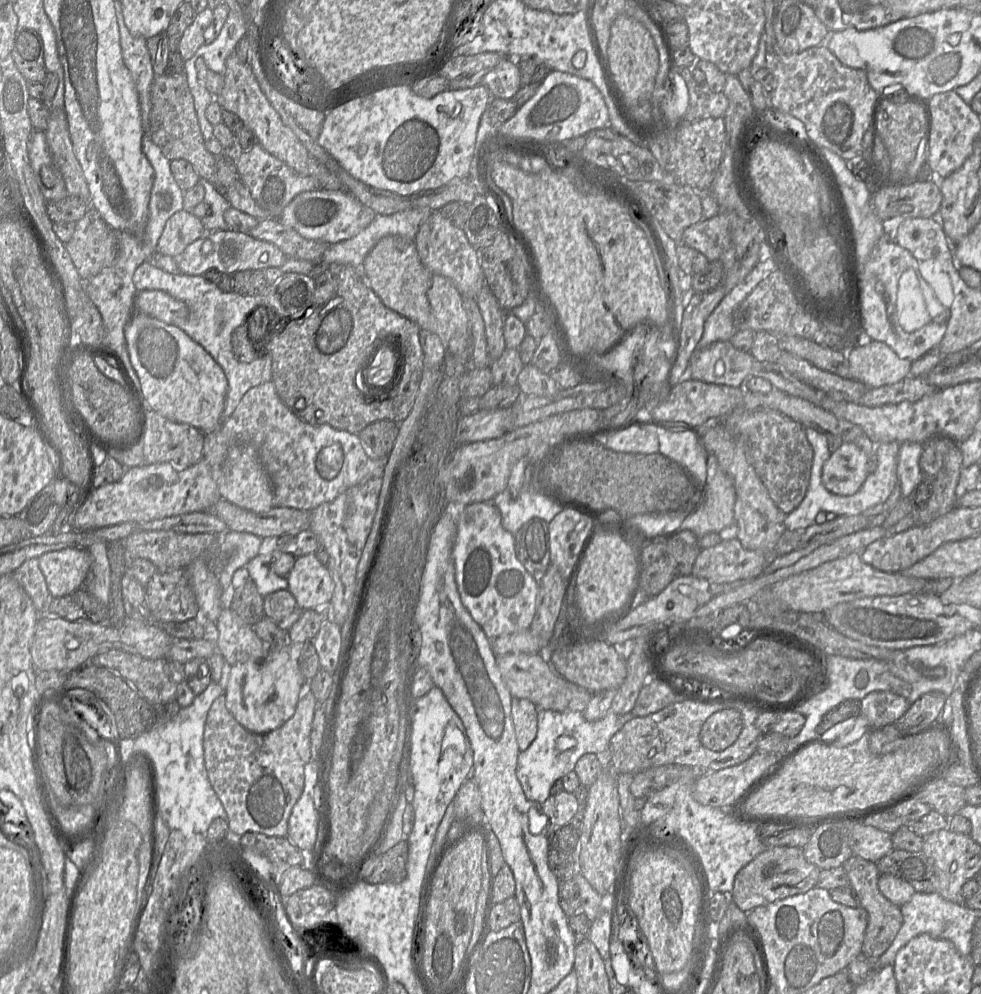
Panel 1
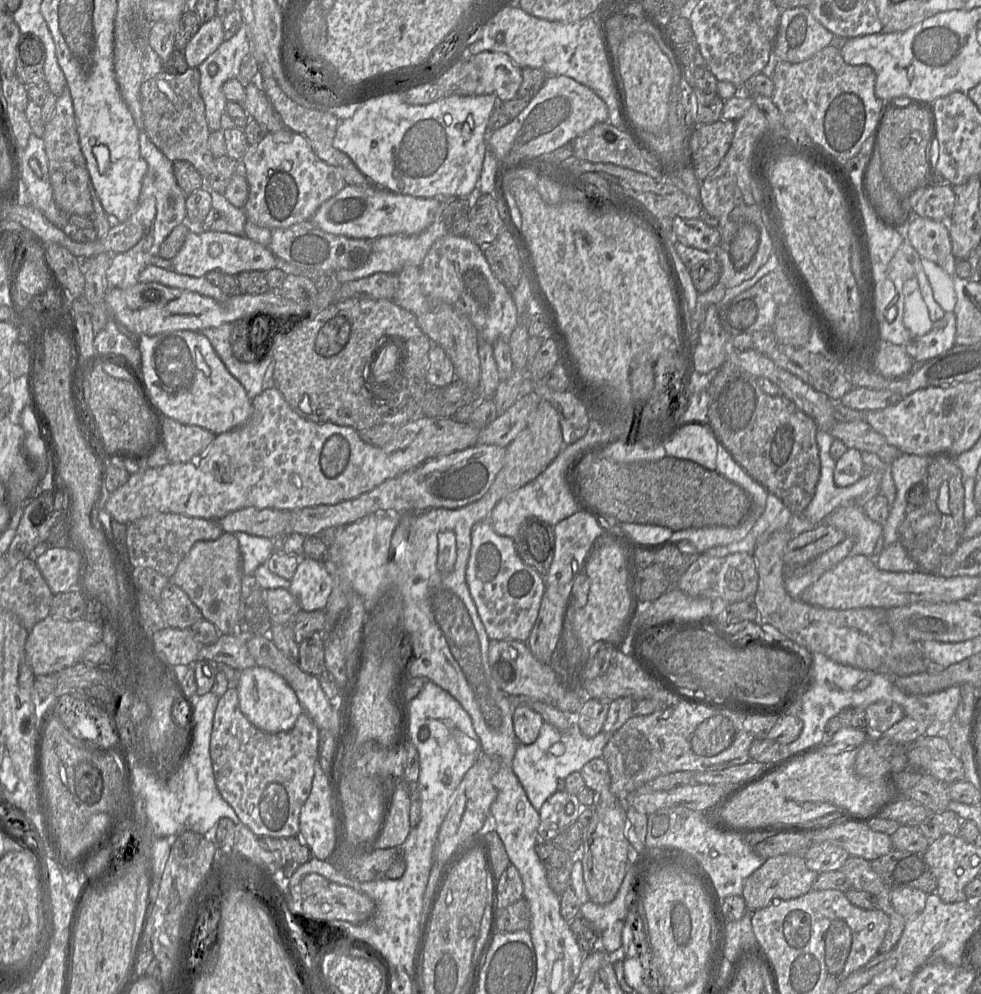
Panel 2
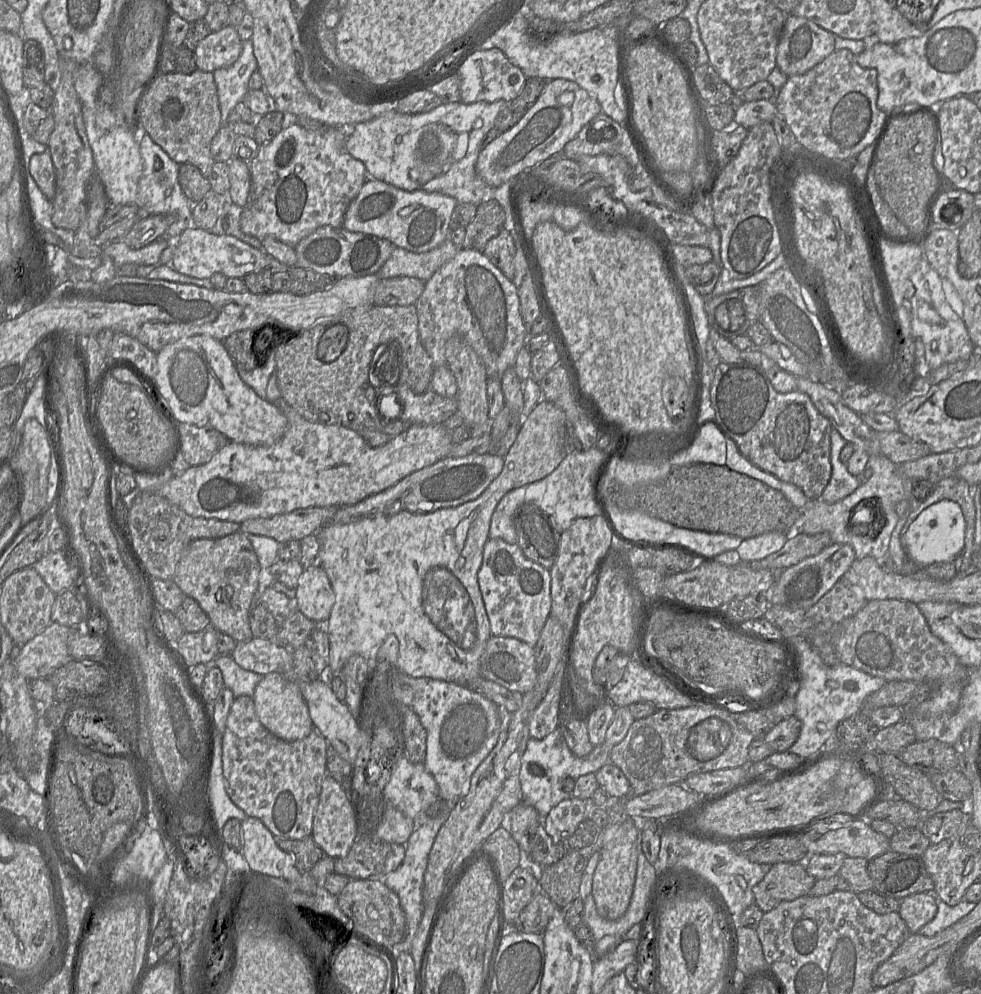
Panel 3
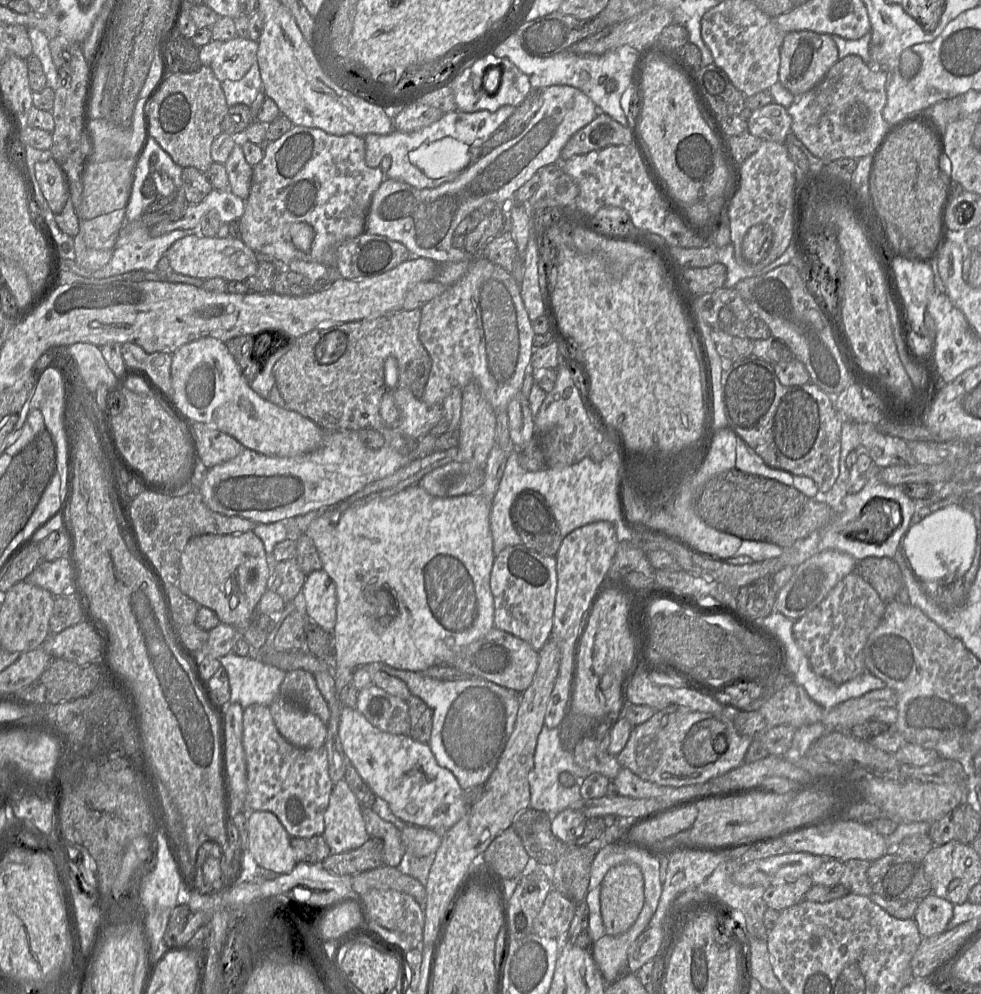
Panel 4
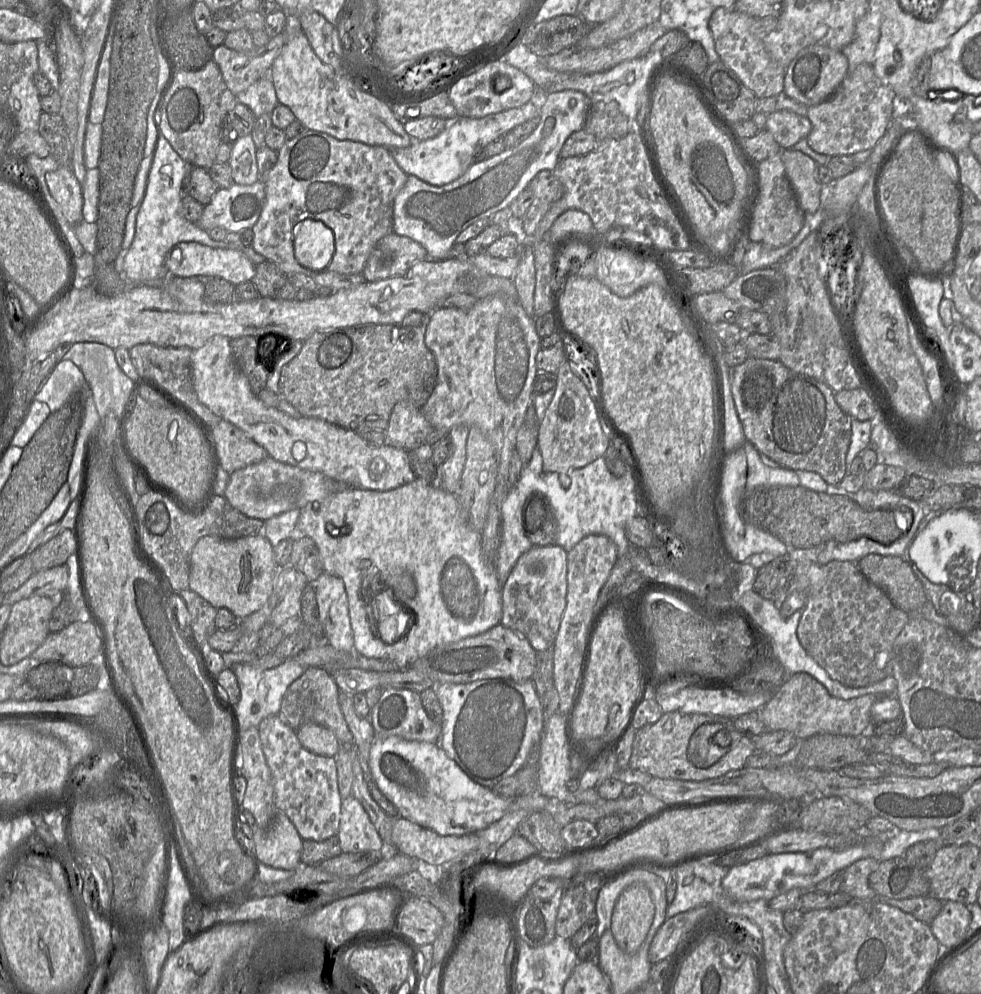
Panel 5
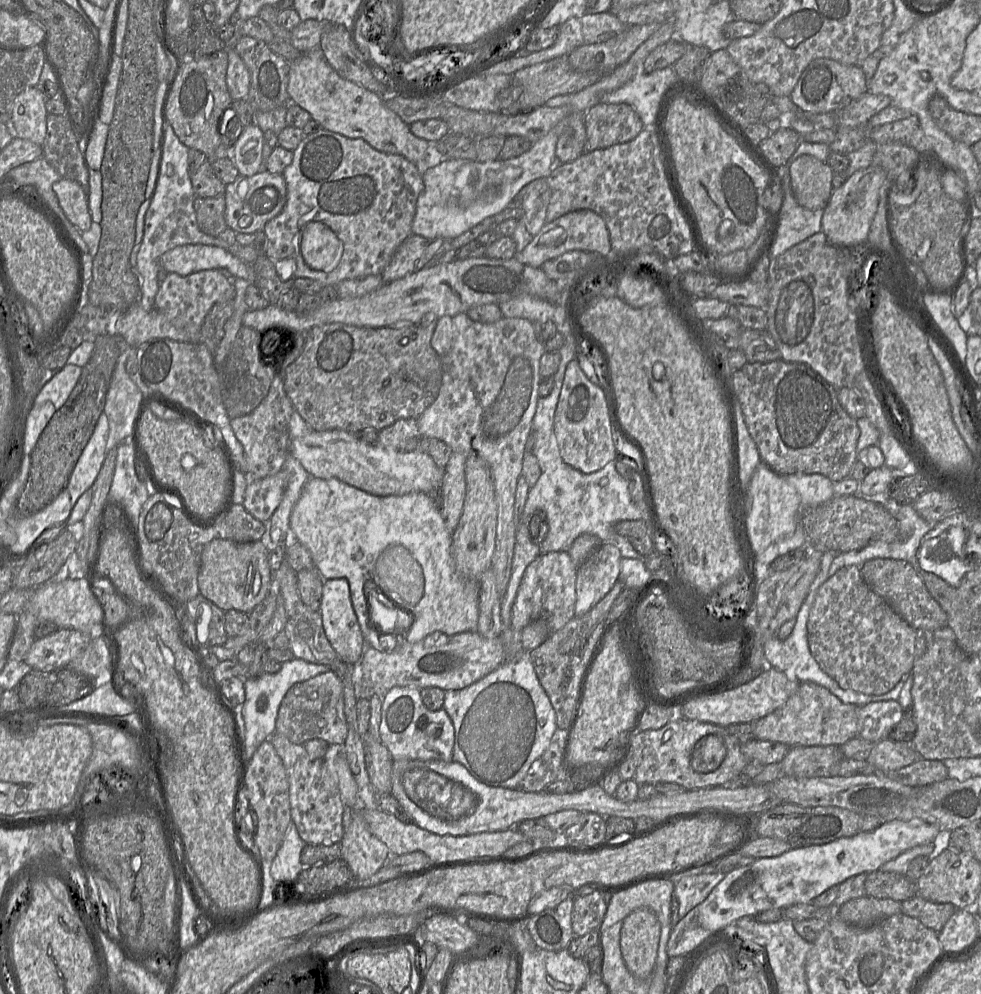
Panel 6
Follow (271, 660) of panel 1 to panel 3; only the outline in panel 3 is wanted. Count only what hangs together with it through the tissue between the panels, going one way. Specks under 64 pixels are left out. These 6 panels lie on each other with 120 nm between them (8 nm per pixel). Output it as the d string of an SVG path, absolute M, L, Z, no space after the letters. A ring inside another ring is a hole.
M271 672L263 675L252 696L256 715L261 724L274 736L285 741L296 741L307 737L314 729L308 707L298 685L283 674Z

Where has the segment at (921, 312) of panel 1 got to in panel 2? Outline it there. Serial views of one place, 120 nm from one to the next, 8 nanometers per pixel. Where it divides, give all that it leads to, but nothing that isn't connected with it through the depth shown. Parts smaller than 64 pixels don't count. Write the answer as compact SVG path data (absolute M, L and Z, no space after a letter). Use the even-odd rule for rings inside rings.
M908 279L904 282L903 293L905 327L917 335L928 333L934 327L934 322L930 318L916 279Z

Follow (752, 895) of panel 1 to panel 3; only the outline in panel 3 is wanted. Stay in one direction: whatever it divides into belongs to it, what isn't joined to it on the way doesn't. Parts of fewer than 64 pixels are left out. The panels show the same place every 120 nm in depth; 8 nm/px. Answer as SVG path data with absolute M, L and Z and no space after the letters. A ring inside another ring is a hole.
M778 862L769 867L764 878L753 887L755 904L764 912L782 901L808 895L816 879L805 869L805 863Z

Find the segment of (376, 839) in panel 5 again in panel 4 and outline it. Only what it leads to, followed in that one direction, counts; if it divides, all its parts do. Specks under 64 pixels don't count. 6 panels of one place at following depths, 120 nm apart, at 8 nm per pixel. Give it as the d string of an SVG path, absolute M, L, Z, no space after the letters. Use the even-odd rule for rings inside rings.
M344 779L334 784L324 821L322 836L332 854L358 849L371 838L366 830L362 806Z

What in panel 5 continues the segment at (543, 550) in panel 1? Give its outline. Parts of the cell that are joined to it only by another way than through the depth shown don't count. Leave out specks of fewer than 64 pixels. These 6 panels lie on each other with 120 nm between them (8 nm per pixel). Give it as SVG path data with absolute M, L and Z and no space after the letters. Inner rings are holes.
M533 491L522 509L524 533L533 546L554 545L557 538L557 523L552 508L545 496Z

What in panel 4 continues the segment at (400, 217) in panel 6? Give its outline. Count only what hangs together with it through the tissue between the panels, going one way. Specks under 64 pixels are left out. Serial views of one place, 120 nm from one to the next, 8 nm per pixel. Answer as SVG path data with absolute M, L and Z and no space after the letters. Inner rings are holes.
M294 125L279 139L266 143L264 152L263 159L253 167L250 193L239 219L242 242L255 253L269 255L286 264L302 260L334 266L335 248L365 232L372 196L386 179L380 168L366 164L364 137L333 135L319 128ZM298 222L307 223L314 229L315 237L309 252L297 249L292 242L290 228Z

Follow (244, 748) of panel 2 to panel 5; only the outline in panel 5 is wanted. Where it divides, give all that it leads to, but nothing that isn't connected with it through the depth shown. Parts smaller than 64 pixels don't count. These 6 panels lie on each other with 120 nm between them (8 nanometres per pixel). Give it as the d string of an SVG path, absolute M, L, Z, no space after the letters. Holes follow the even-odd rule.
M279 714L264 718L257 729L272 773L277 809L287 815L303 840L324 841L337 835L342 798L334 757L321 756L303 747L296 731L287 726Z

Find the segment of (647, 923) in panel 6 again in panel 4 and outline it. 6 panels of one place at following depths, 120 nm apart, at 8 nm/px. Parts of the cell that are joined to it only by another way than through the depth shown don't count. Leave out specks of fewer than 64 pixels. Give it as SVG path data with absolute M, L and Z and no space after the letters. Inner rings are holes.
M620 863L601 883L600 908L606 934L622 935L637 920L644 904L644 876L639 866Z

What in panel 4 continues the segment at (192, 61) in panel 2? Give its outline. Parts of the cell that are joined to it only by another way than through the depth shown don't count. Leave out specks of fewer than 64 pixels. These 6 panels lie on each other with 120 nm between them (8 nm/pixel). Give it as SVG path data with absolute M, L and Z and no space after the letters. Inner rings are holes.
M241 36L229 41L212 40L199 50L199 57L202 65L210 67L215 76L221 81L241 80L257 61L258 41Z

